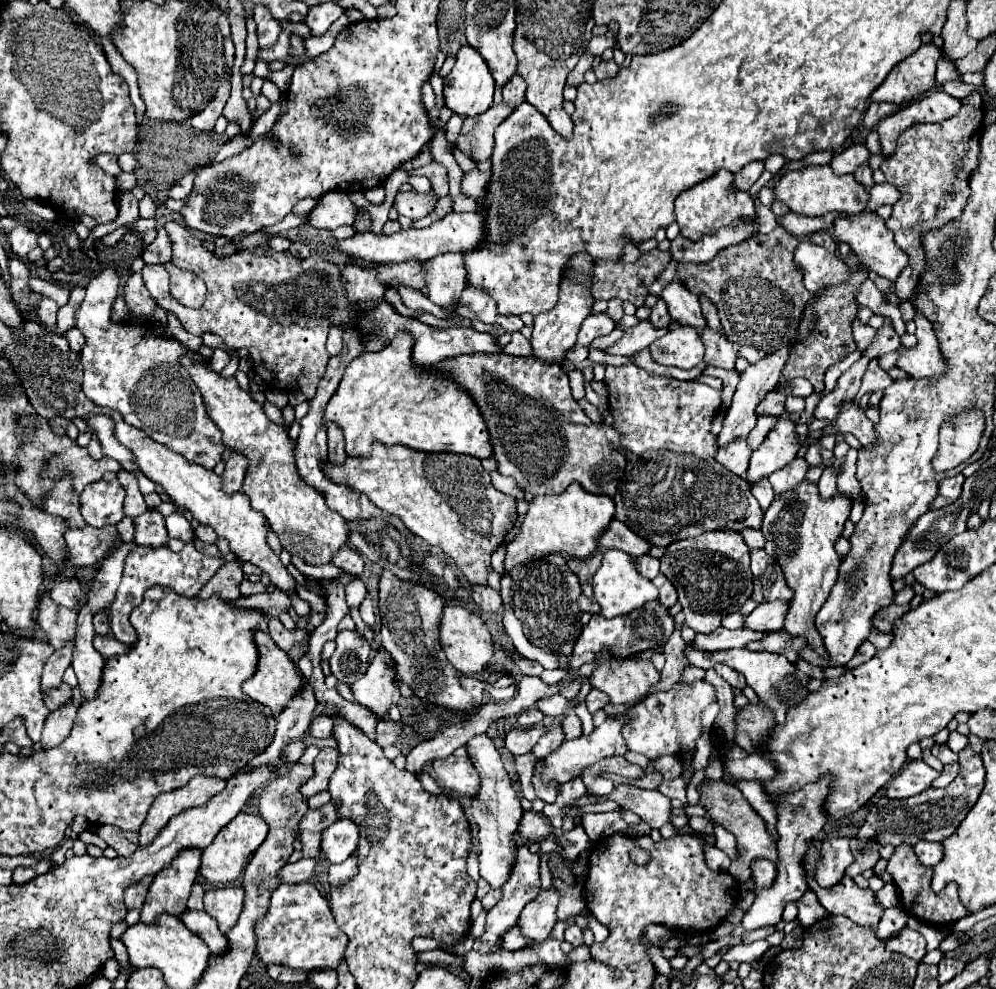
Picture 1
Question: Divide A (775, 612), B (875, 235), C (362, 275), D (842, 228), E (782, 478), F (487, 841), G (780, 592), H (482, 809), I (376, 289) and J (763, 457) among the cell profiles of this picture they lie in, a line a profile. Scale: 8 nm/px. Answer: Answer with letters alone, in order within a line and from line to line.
A
B D
C I
E
F H
G
J

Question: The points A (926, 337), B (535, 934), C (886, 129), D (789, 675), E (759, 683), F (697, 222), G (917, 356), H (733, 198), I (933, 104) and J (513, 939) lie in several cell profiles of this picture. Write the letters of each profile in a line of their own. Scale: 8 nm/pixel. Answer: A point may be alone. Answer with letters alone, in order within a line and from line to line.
A G
B
C I
D E
F H
J

